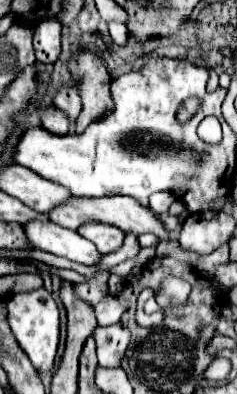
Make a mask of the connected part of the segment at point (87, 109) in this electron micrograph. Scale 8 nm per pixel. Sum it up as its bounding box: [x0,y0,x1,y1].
[70,53,114,133]

